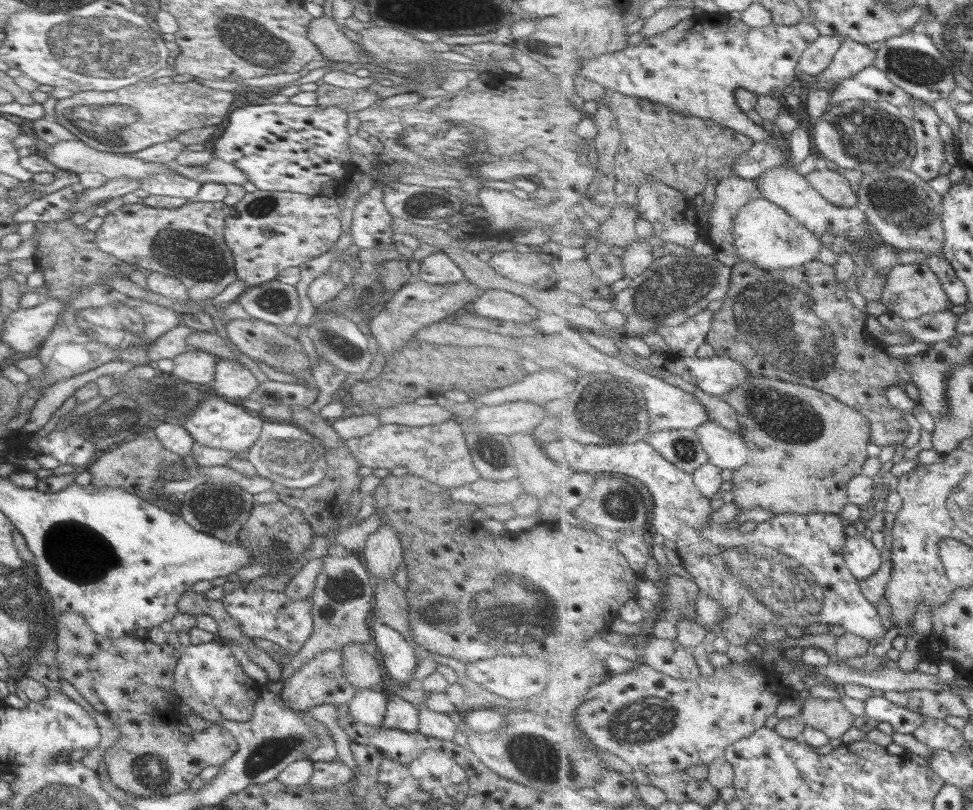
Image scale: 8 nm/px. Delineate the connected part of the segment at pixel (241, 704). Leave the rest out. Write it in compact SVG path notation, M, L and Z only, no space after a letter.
M217 639L181 647L173 674L174 695L187 704L192 714L207 722L220 720L245 722L252 715L257 700L257 682L248 678L231 655L229 647Z

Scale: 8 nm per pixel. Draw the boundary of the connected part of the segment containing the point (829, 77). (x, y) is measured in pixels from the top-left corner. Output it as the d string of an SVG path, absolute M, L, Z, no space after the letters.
M848 36L840 37L842 45L833 63L816 77L816 83L811 85L810 90L825 89L833 94L835 87L839 87L845 78L851 78L876 65L876 51L871 50L870 45L857 42Z

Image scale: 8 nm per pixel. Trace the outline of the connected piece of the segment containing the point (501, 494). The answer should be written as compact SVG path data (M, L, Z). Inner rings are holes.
M479 480L461 486L448 488L451 500L465 503L467 505L484 506L485 504L499 504L512 502L517 494L521 494L519 480L509 480L509 482L491 482L491 480Z

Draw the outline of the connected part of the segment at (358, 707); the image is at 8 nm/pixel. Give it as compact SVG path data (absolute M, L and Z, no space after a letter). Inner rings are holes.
M382 688L356 691L346 703L348 713L361 724L380 726L386 711L386 698Z

